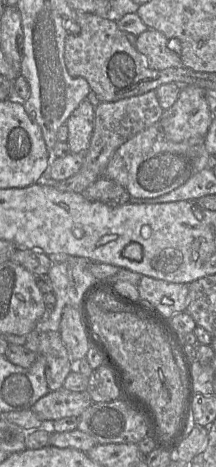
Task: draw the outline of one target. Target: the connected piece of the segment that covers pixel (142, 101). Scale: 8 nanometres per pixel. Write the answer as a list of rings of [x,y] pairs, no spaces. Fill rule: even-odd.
[[[155,90],[115,102],[99,102],[95,106],[94,128],[80,170],[65,180],[47,183],[52,184],[59,191],[82,193],[87,187],[104,176],[105,169],[115,151],[135,134],[158,124],[163,111],[157,100]]]

